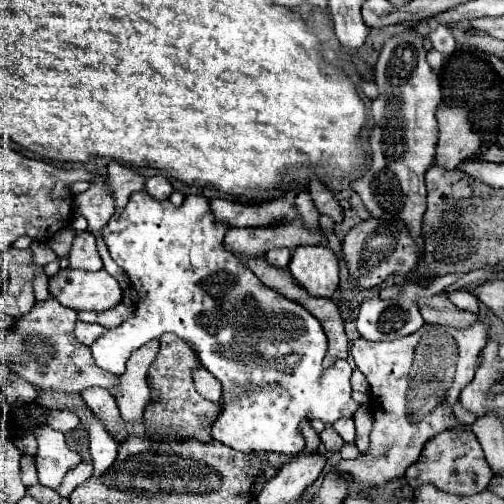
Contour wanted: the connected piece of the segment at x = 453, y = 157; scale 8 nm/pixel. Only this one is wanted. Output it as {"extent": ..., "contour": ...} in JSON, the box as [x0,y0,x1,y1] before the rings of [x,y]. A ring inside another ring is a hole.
{"extent":[435,105,481,169],"contour":[[[441,105],[437,109],[439,143],[435,163],[445,169],[455,169],[461,161],[477,155],[481,135],[471,127],[469,109],[463,105]]]}

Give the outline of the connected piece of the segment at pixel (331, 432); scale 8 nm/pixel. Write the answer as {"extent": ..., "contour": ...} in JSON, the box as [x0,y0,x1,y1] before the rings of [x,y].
{"extent":[321,427,343,451],"contour":[[[327,427],[325,431],[321,431],[321,443],[325,445],[325,449],[329,451],[339,451],[343,445],[343,439],[337,435],[337,431],[333,427]]]}

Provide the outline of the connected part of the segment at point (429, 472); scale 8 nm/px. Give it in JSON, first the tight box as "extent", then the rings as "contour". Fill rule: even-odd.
{"extent":[405,431,493,495],"contour":[[[443,431],[437,437],[433,437],[431,441],[427,441],[419,461],[407,469],[405,477],[413,489],[417,489],[419,485],[431,483],[449,493],[475,495],[489,487],[489,483],[493,479],[493,471],[489,469],[485,457],[483,457],[483,449],[473,431],[465,431],[459,435],[451,433],[451,431]]]}

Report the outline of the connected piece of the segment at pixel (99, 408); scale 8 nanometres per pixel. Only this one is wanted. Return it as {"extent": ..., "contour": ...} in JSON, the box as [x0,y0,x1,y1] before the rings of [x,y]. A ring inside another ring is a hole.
{"extent":[81,387,127,443],"contour":[[[97,387],[85,389],[85,391],[81,393],[81,397],[83,397],[83,401],[87,403],[87,407],[89,407],[89,409],[99,417],[99,421],[105,425],[107,433],[109,433],[115,441],[123,443],[127,437],[119,433],[119,425],[123,423],[123,419],[121,419],[121,415],[119,415],[115,397],[113,397],[109,391],[97,389]]]}

